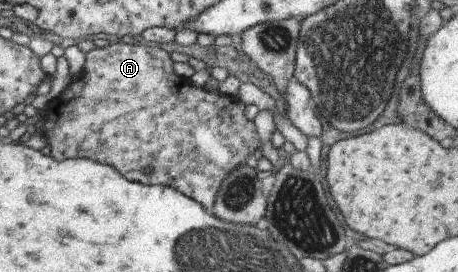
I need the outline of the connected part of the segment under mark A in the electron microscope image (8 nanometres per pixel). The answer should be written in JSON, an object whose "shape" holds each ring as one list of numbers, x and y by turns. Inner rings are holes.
{"shape":[[110,41,109,45,104,48,96,48,85,53,85,60,82,69,79,71,76,79,70,81,60,91,59,96,52,102,44,113,43,124,38,131,45,137,45,143,50,149,50,155,60,161,68,158,86,158,105,166,113,167,124,179,129,182,138,182,142,185,160,184,185,195,187,198,198,202,206,211,210,212,211,205,217,189,220,187,222,180,238,166,245,163,246,157,252,155,256,149,260,150,260,141,256,136,254,124,244,116,244,104,233,96,220,94,218,91,209,92,203,87,194,87,189,78,183,78,176,75,172,70,172,60,166,52,156,47,156,45,130,45],[150,167,149,174,145,175,144,169]]}

